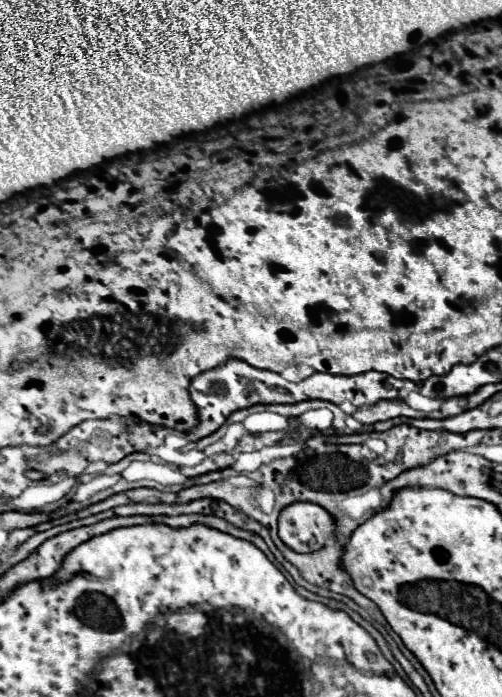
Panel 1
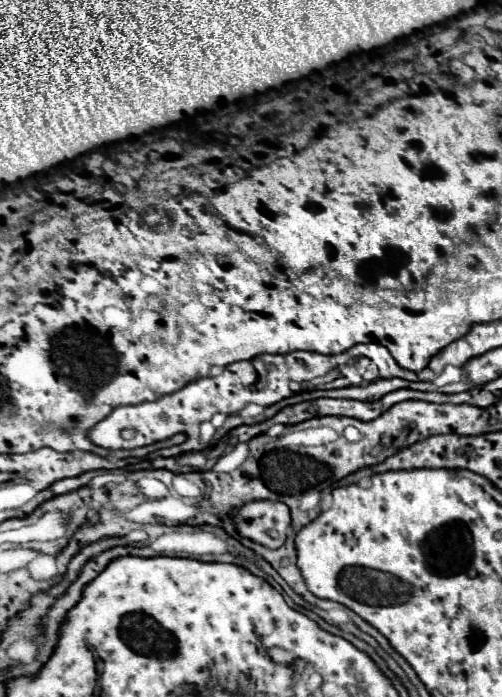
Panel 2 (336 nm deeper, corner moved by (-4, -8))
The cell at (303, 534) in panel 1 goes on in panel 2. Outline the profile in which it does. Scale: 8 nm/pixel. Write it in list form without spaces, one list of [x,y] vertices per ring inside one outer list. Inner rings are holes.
[[[255,500],[231,510],[231,520],[241,536],[267,548],[281,548],[291,526],[291,512],[283,502]]]

